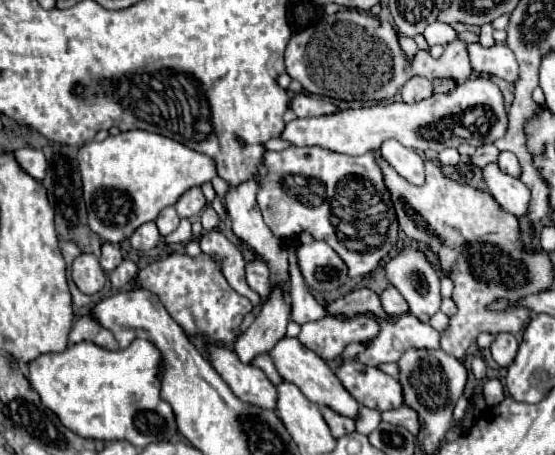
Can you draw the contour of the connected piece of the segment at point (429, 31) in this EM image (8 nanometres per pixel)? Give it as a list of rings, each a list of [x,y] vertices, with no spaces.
[[[434,21],[434,23],[430,23],[426,29],[424,29],[424,39],[428,41],[428,45],[432,47],[432,45],[436,45],[436,43],[440,43],[440,45],[446,45],[448,41],[452,41],[452,39],[456,39],[456,31],[450,27],[450,25],[446,25],[446,23],[440,23],[440,21]]]

